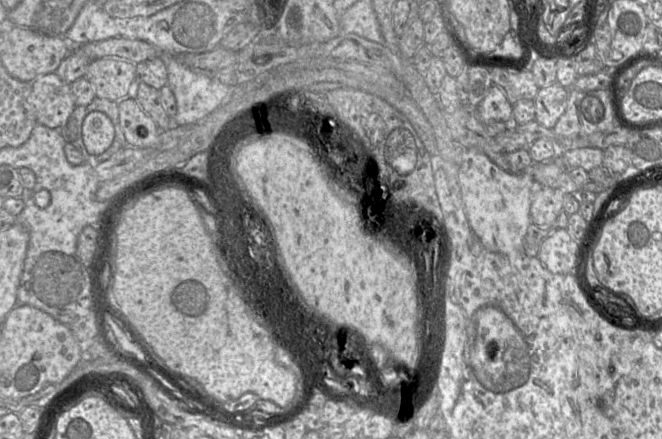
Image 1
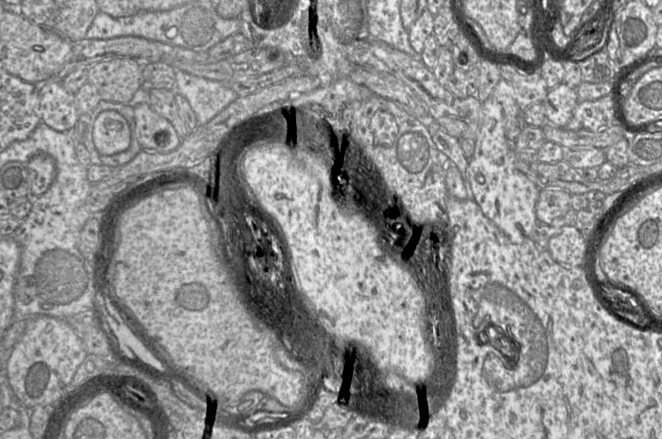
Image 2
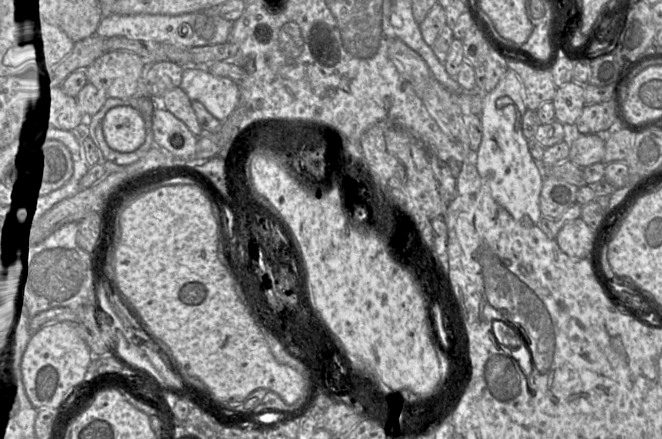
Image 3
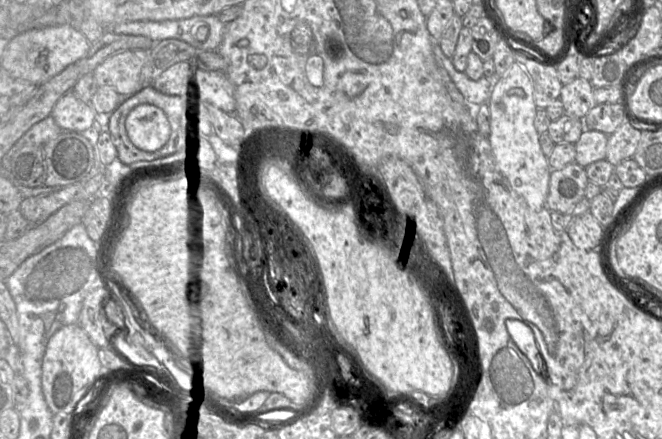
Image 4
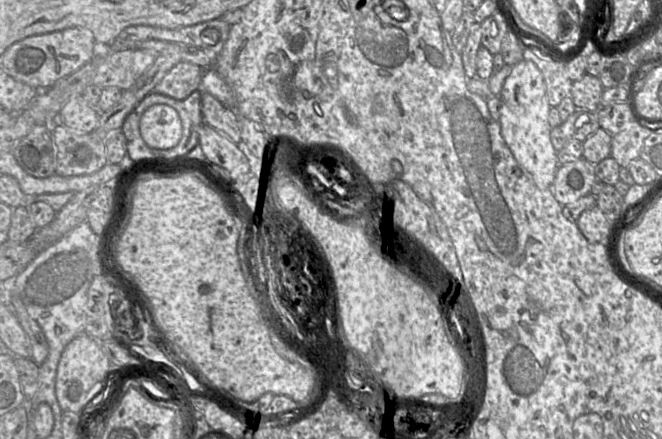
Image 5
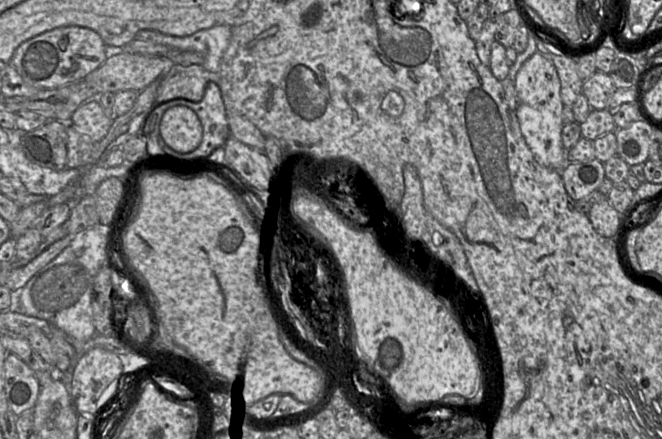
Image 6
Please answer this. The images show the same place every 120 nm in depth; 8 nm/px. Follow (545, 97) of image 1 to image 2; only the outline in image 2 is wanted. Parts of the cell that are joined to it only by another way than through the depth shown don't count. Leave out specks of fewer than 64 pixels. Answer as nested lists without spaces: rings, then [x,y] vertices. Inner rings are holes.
[[[564,83],[548,91],[543,101],[547,123],[558,128],[565,128],[572,118],[574,108],[578,104],[576,88]]]

